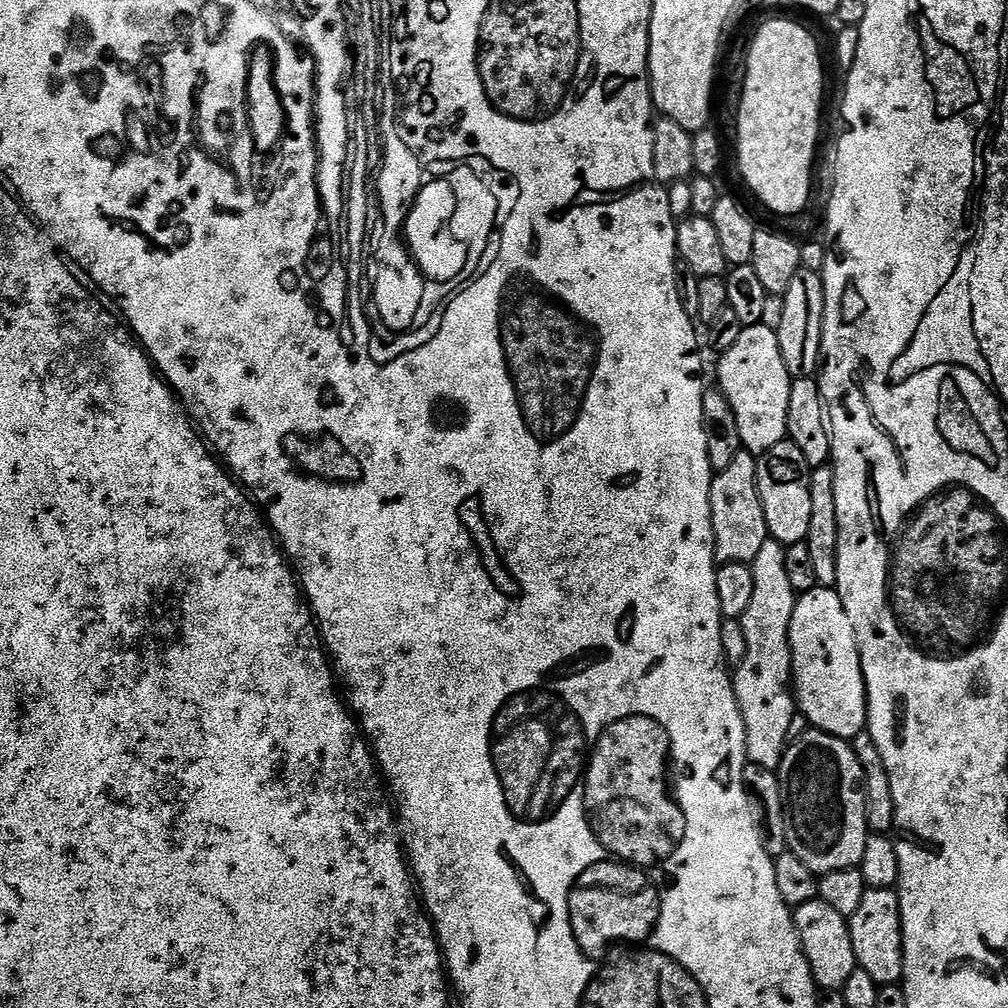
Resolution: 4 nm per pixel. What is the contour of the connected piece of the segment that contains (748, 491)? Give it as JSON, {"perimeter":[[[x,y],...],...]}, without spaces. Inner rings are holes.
{"perimeter":[[[740,451],[726,466],[726,470],[715,473],[712,477],[710,490],[710,514],[712,515],[712,529],[716,543],[716,559],[720,564],[747,564],[751,565],[754,558],[758,558],[758,550],[762,550],[764,543],[770,539],[766,526],[766,514],[762,510],[762,502],[756,485],[757,457],[751,452]]]}

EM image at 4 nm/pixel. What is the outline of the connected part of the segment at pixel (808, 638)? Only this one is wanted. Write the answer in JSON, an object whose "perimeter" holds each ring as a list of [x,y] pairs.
{"perimeter":[[[818,586],[797,599],[788,641],[799,715],[817,732],[855,741],[868,723],[868,695],[854,626],[850,626],[850,618],[846,618],[842,598],[835,587]]]}

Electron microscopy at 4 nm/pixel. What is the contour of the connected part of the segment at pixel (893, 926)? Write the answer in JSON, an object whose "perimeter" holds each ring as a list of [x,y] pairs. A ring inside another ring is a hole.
{"perimeter":[[[868,888],[858,905],[858,910],[850,918],[848,925],[850,942],[854,946],[856,967],[866,970],[870,978],[881,986],[896,986],[904,979],[904,935],[902,934],[902,918],[900,917],[900,897],[891,888]]]}

